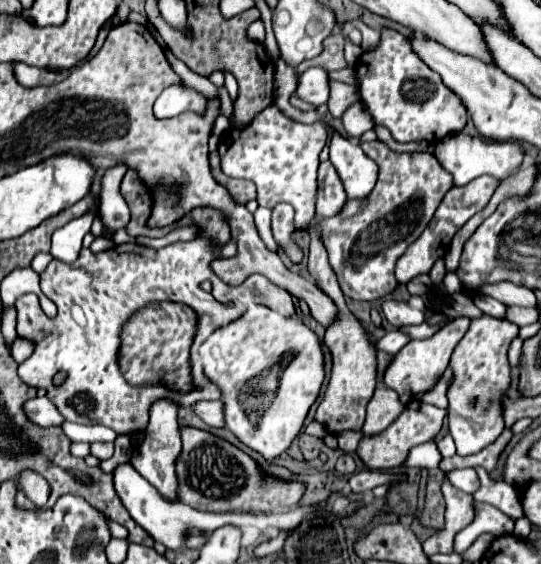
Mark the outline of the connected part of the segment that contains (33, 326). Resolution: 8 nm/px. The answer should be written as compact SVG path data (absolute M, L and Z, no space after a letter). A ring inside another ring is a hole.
M202 238L190 242L176 242L160 250L150 250L136 242L120 244L98 254L84 248L78 260L72 264L52 260L48 268L40 274L40 290L58 306L58 314L54 318L48 318L40 308L36 294L24 294L16 300L18 336L36 342L34 354L28 360L24 360L18 368L20 378L34 388L44 388L46 396L54 402L58 412L68 422L88 424L90 420L94 424L108 426L118 434L144 430L148 422L148 406L156 398L168 398L166 394L170 388L166 386L164 378L158 378L156 382L144 382L138 386L132 386L124 378L120 368L120 334L124 330L124 324L128 324L138 310L154 302L170 300L186 304L198 314L196 334L190 348L192 390L170 390L174 392L172 400L188 406L192 406L198 400L218 400L220 390L204 376L202 362L198 356L198 348L208 338L208 334L216 330L216 326L240 318L240 314L244 314L244 310L248 308L252 292L256 292L252 294L256 304L266 304L274 310L284 312L286 316L294 316L294 308L292 296L286 290L272 284L262 274L256 274L254 284L250 280L242 284L242 292L236 304L220 304L212 294L200 288L202 280L216 278L210 270L212 260L214 252L210 248L210 242ZM60 370L64 370L68 378L62 386L54 386L52 378Z

